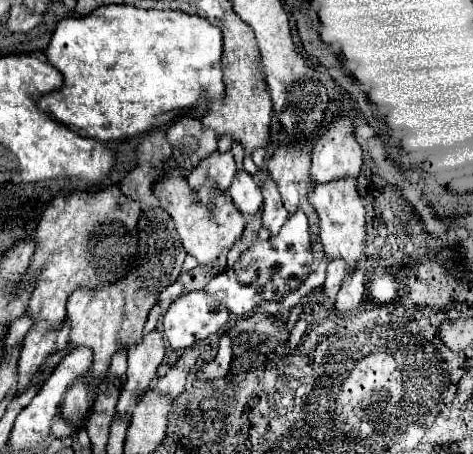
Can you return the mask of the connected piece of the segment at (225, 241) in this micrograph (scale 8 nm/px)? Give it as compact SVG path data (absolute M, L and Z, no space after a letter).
M166 174L154 186L154 196L160 200L160 206L172 216L186 252L194 256L198 264L210 264L220 258L220 254L230 250L244 232L246 218L242 218L242 214L234 210L234 204L226 194L206 194L206 190L202 190L202 194L194 198L194 194L190 194L190 188L186 186L186 178L182 178L180 174Z

